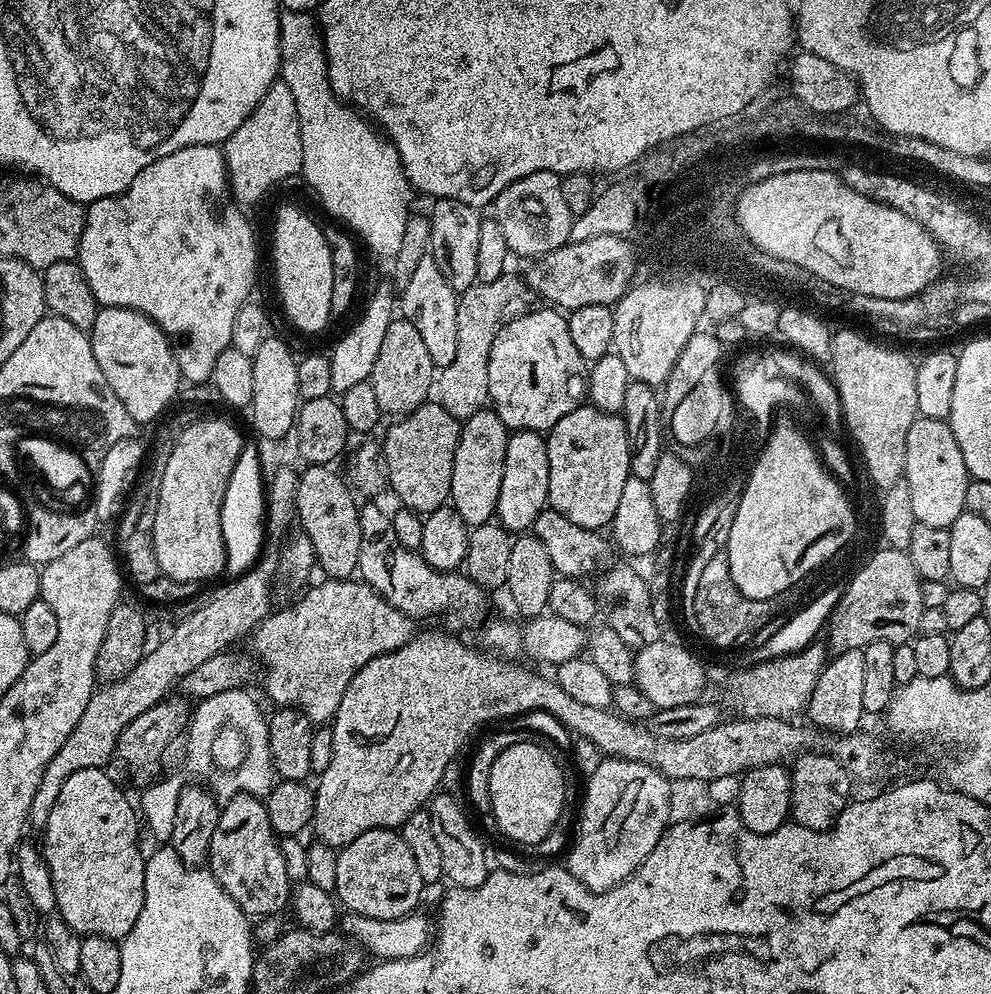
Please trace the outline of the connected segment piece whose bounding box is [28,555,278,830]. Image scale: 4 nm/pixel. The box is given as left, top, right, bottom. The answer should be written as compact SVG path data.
M265 555L255 567L249 569L245 574L229 579L227 581L229 584L214 589L209 594L208 600L202 601L185 620L177 622L176 629L157 648L152 646L145 651L138 666L134 666L134 670L130 670L130 674L126 674L126 678L113 680L97 687L90 702L86 702L86 711L82 713L82 718L78 718L78 726L74 726L70 738L66 738L62 750L58 750L58 754L54 754L54 758L50 758L50 762L42 774L42 782L38 782L38 790L34 794L34 800L30 802L30 810L28 811L28 824L31 827L36 827L36 830L43 829L50 810L54 810L54 802L58 798L58 793L62 791L62 782L66 782L66 778L70 778L70 774L78 774L78 770L86 770L87 768L104 768L107 765L107 760L113 759L116 743L122 730L126 730L126 726L130 726L130 722L134 722L134 718L138 718L138 714L146 714L146 710L161 703L171 693L168 691L171 688L173 691L174 685L186 674L190 674L190 670L202 666L202 662L206 662L206 658L214 658L214 654L231 649L235 645L232 644L235 640L240 640L243 636L245 639L269 616L274 608L272 605L272 576L274 580L278 572L278 560L275 555L267 556Z

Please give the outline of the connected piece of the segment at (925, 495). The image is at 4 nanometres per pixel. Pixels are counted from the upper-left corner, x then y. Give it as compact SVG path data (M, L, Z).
M917 415L916 421L910 426L910 434L906 434L906 462L902 479L910 486L910 502L914 506L917 524L947 529L954 522L954 518L964 512L966 486L970 477L966 470L966 461L962 458L962 450L958 450L958 438L954 438L954 430L947 420Z

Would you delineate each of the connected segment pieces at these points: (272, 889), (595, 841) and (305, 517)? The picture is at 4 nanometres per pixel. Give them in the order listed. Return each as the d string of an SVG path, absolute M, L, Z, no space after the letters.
M237 792L227 797L225 804L219 809L217 829L210 839L207 871L249 918L272 916L283 904L285 907L289 903L290 883L265 801L249 792Z
M605 758L586 784L580 829L566 867L590 892L605 892L630 878L662 838L670 823L670 781L648 764Z
M310 464L307 465L299 473L297 482L296 482L296 520L298 521L299 527L306 534L306 538L310 538L310 546L314 546L314 554L316 555L316 562L319 568L319 571L324 571L323 575L329 580L347 580L349 578L355 577L358 572L358 550L362 550L362 526L360 525L360 508L356 500L352 497L352 492L348 489L348 484L335 472L335 467L326 465L326 464Z

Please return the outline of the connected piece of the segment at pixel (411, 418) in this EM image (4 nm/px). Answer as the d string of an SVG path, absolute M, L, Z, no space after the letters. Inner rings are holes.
M425 402L418 410L393 419L391 423L384 436L384 448L382 444L382 468L386 476L388 472L388 484L393 494L400 499L399 503L403 507L412 512L427 514L445 507L452 495L450 478L454 474L454 450L458 446L461 421L452 417L440 403Z

